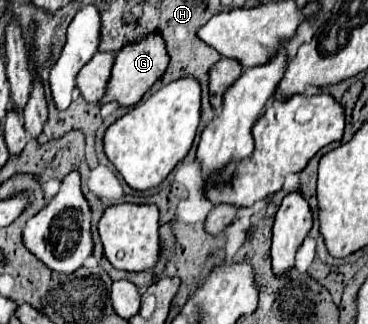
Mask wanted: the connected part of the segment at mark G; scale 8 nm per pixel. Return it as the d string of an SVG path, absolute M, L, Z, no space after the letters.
M147 34L141 40L125 44L115 52L113 74L107 86L105 100L101 100L101 104L117 100L121 106L135 106L143 98L143 94L165 74L167 68L169 68L169 52L161 34Z

